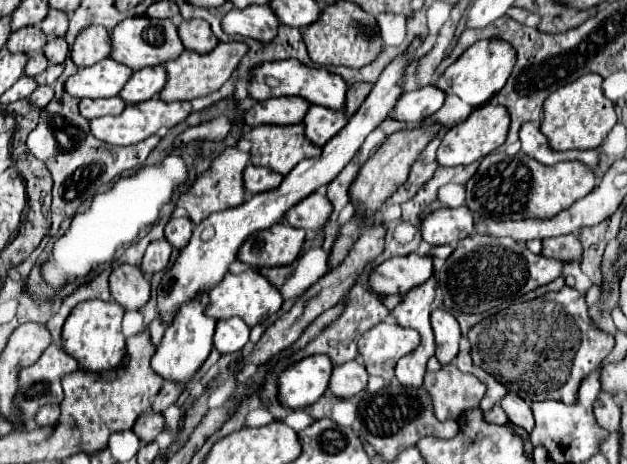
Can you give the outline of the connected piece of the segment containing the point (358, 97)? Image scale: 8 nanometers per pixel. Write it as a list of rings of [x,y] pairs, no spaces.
[[[353,83],[351,87],[349,87],[349,91],[347,91],[347,101],[345,101],[345,105],[347,105],[347,115],[353,115],[357,109],[359,109],[359,105],[365,101],[365,97],[369,95],[369,91],[371,91],[371,83]]]

